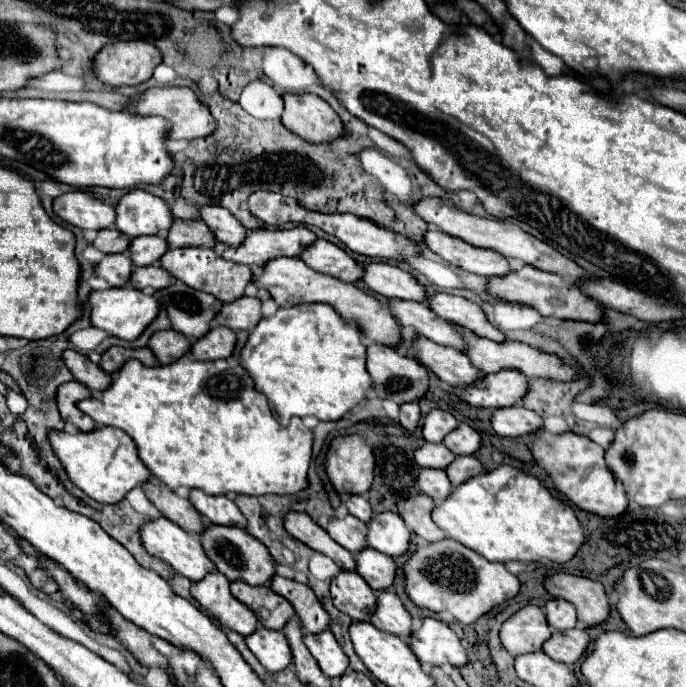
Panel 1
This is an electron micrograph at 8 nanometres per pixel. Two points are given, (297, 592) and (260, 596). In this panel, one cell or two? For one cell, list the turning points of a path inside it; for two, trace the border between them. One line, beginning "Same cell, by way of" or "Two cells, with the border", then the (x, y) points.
Two cells, with the border (268, 585), (273, 592), (276, 592), (278, 595), (281, 595), (282, 597), (285, 597), (294, 606), (294, 609), (296, 610), (296, 616)

